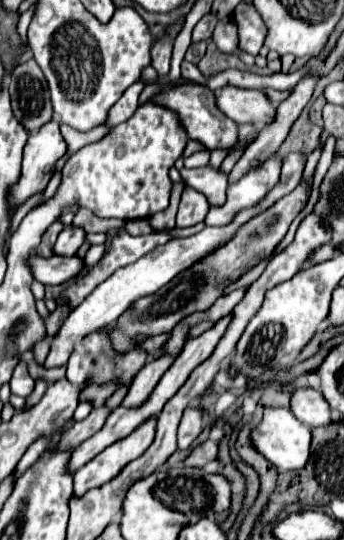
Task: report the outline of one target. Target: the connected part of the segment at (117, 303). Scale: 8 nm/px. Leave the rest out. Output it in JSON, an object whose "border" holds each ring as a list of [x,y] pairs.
{"border":[[[290,153],[286,159],[284,159],[284,165],[282,165],[282,173],[280,173],[280,181],[278,181],[278,187],[272,187],[272,191],[266,195],[255,207],[243,209],[238,211],[234,215],[234,219],[224,225],[224,227],[204,227],[200,233],[192,235],[192,237],[184,237],[184,239],[174,239],[162,247],[156,247],[154,251],[150,251],[148,255],[144,255],[142,259],[138,259],[138,263],[132,263],[132,265],[126,265],[122,269],[118,269],[116,273],[112,273],[102,285],[98,285],[72,313],[70,317],[64,321],[62,329],[58,331],[58,335],[52,339],[52,345],[50,345],[50,353],[46,357],[46,367],[60,367],[68,361],[74,345],[78,341],[82,341],[88,333],[92,331],[98,331],[102,327],[108,327],[110,323],[114,323],[130,303],[134,303],[136,299],[140,297],[146,297],[146,295],[152,295],[156,293],[162,285],[166,285],[170,279],[174,279],[178,273],[190,269],[194,263],[198,263],[198,259],[204,259],[206,255],[210,255],[210,251],[214,251],[214,247],[220,247],[222,243],[226,243],[226,239],[230,239],[230,235],[234,235],[234,231],[238,227],[242,227],[242,223],[250,221],[254,215],[265,211],[270,205],[274,205],[278,199],[282,199],[284,195],[292,193],[294,187],[300,183],[302,179],[302,171],[304,171],[304,165],[306,165],[306,157],[302,153]]]}

